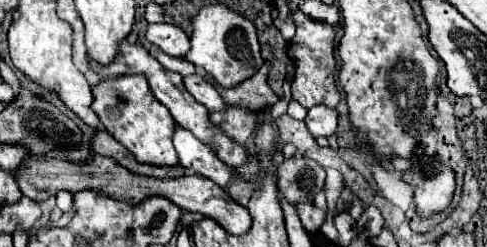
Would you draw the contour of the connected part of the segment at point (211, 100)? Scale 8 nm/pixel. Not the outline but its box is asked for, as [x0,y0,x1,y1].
[183,75,225,113]

